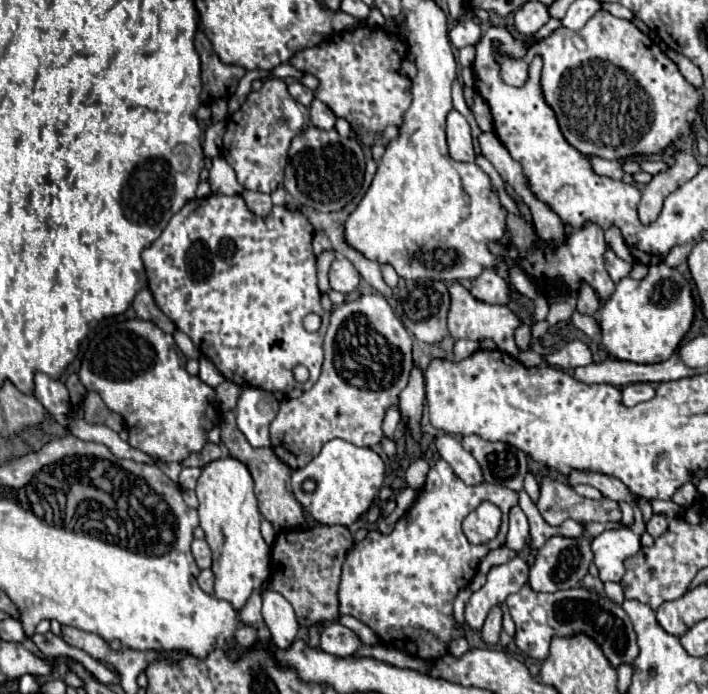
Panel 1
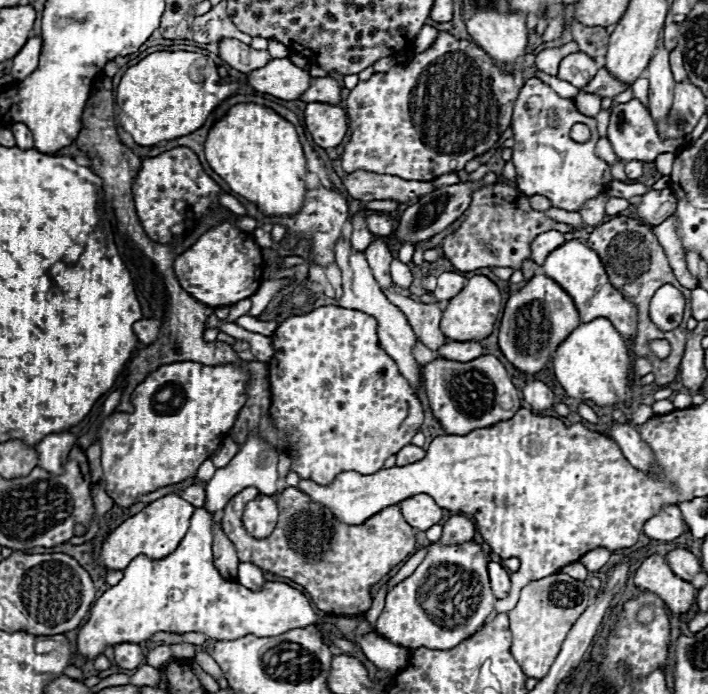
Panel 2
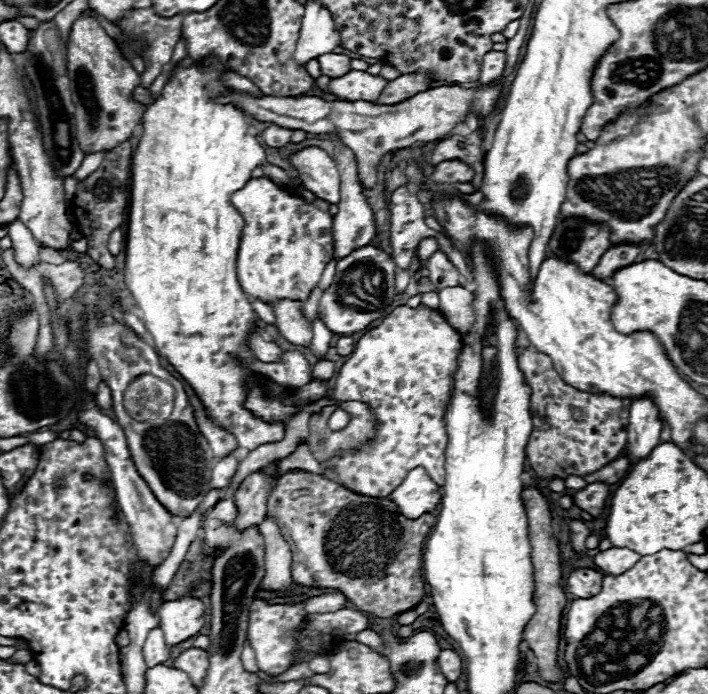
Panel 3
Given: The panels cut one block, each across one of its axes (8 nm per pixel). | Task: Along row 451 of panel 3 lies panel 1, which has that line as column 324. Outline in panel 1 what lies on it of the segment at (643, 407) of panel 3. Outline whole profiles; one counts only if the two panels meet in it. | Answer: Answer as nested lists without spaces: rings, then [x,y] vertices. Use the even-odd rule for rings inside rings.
[[[340,622],[324,626],[324,630],[320,634],[320,650],[328,652],[332,656],[338,656],[338,658],[352,656],[360,644],[362,642],[358,640],[358,636],[350,628],[342,626]]]

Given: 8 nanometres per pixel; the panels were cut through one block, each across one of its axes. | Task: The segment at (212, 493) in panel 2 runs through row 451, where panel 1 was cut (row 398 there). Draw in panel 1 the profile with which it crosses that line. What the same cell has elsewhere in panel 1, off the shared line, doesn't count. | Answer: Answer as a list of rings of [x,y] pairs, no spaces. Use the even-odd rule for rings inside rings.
[[[242,388],[236,406],[236,424],[254,448],[270,446],[270,422],[278,412],[278,400],[258,388]]]

